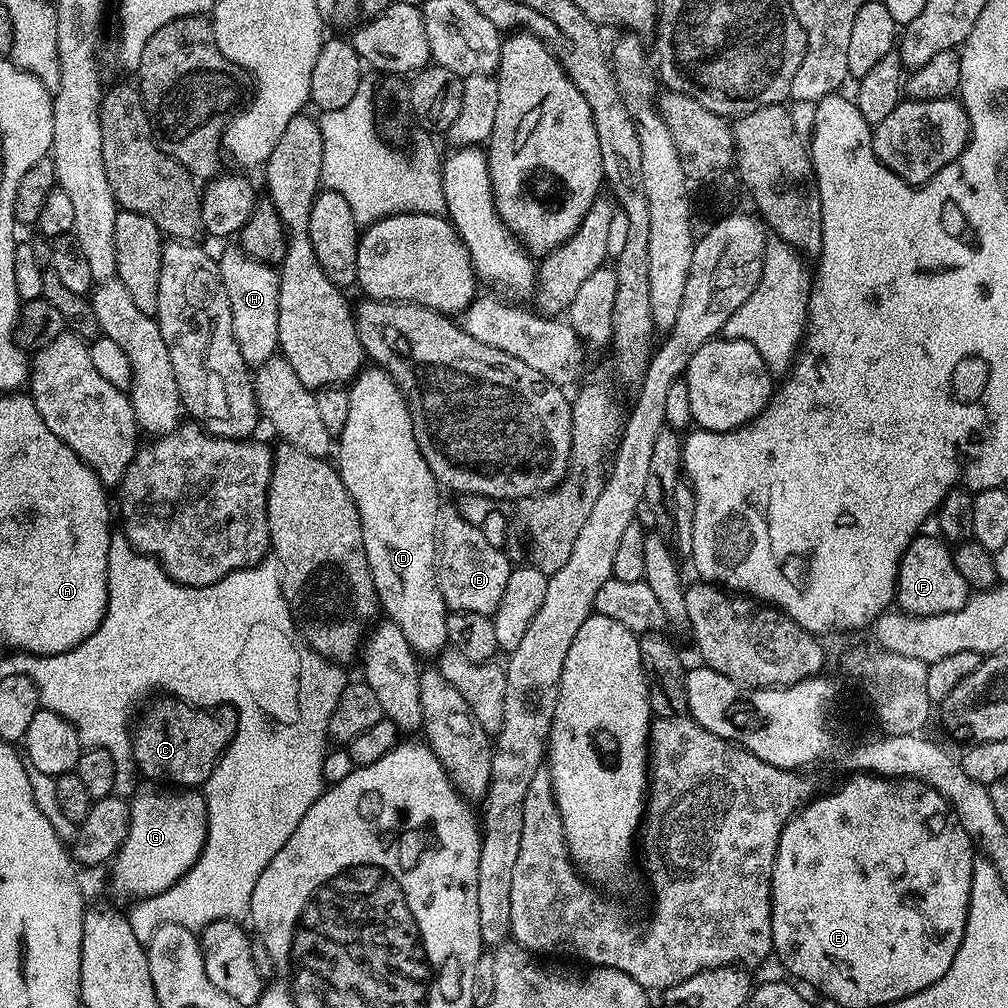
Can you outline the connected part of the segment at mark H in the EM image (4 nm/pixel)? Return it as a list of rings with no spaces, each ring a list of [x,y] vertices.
[[[239,246],[228,248],[218,256],[218,267],[230,302],[230,318],[238,350],[242,350],[242,358],[249,366],[264,364],[278,350],[279,271],[271,264],[263,264],[246,255]]]

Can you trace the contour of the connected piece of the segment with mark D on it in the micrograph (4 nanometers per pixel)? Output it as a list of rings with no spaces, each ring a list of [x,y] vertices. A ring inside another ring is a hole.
[[[379,366],[365,367],[360,375],[351,381],[348,393],[350,418],[346,418],[346,430],[342,430],[338,438],[338,471],[350,498],[354,498],[354,506],[360,515],[362,538],[374,578],[376,599],[383,615],[394,621],[398,630],[402,630],[402,634],[406,634],[406,642],[410,642],[413,652],[421,657],[439,657],[448,644],[446,622],[449,614],[436,577],[436,525],[442,507],[441,489],[430,466],[426,466],[426,458],[422,458],[418,450],[408,401],[400,393],[400,387],[392,381],[392,375]]]

